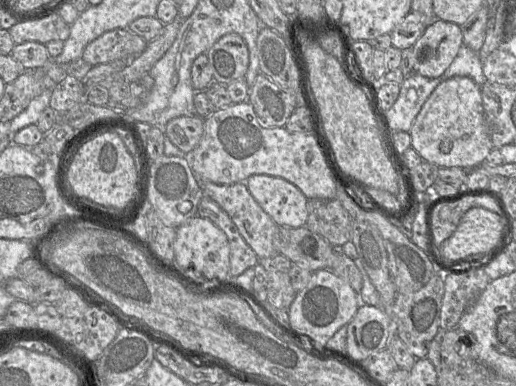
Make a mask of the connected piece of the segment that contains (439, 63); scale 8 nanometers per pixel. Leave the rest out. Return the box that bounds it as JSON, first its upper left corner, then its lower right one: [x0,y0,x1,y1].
[412,19,462,78]

